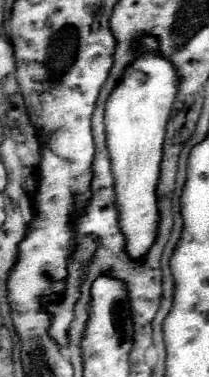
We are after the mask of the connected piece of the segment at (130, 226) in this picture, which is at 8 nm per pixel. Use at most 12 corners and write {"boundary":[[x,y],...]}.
{"boundary":[[157,40],[105,104],[127,254],[159,228],[159,164],[177,72]]}

